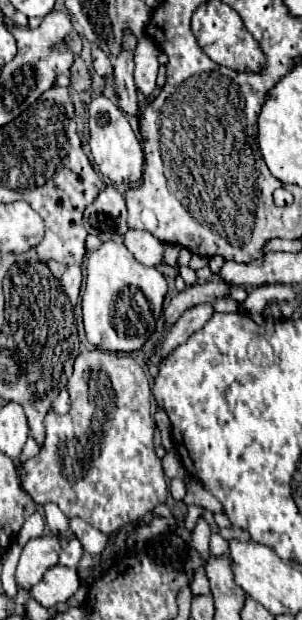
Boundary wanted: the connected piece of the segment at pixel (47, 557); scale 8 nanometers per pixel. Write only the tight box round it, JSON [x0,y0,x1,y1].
[17,535,61,589]

